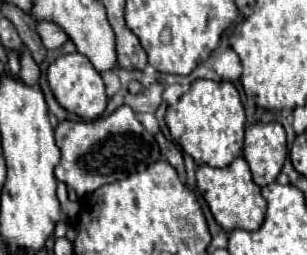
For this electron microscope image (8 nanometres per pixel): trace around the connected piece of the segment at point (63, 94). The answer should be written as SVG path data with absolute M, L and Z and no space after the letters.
M69 53L69 55L59 55L51 61L51 65L47 67L47 81L51 85L51 91L57 99L57 103L69 111L79 115L81 119L93 121L97 119L107 105L107 95L105 95L105 85L101 75L95 71L95 67L91 65L91 61L81 55L81 53Z

